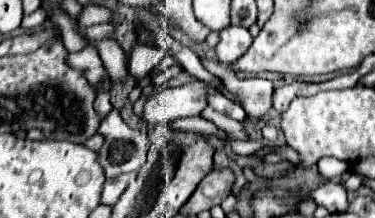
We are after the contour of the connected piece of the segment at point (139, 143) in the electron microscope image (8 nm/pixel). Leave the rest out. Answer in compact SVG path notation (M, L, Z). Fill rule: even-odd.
M112 108L106 116L106 128L98 130L106 136L106 144L100 148L100 164L106 178L134 172L144 164L150 146L149 138L139 129L132 129Z

